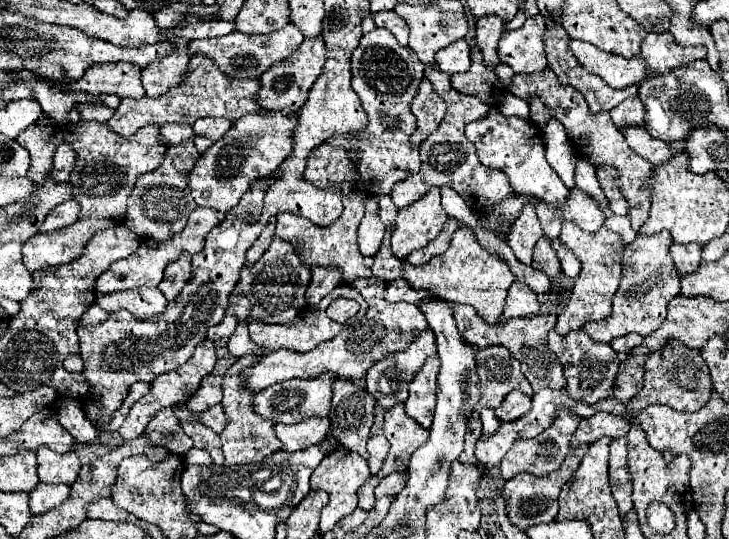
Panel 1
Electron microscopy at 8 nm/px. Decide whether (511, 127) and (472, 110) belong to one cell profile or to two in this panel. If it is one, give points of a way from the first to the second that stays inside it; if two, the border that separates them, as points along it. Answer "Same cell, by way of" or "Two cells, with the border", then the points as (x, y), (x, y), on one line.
Two cells, with the border (492, 106), (484, 118), (466, 124), (465, 135), (476, 147), (480, 162), (484, 166), (501, 170), (507, 176), (510, 186), (513, 188), (513, 193)

